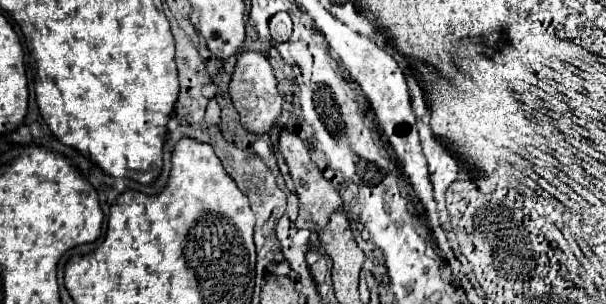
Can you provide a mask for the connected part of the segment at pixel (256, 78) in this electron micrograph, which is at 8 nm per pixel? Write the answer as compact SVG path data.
M243 51L237 55L237 67L229 83L229 95L231 95L233 107L241 115L243 127L255 135L267 135L281 115L283 97L277 91L277 79L275 79L273 67L269 65L267 57L261 53Z

